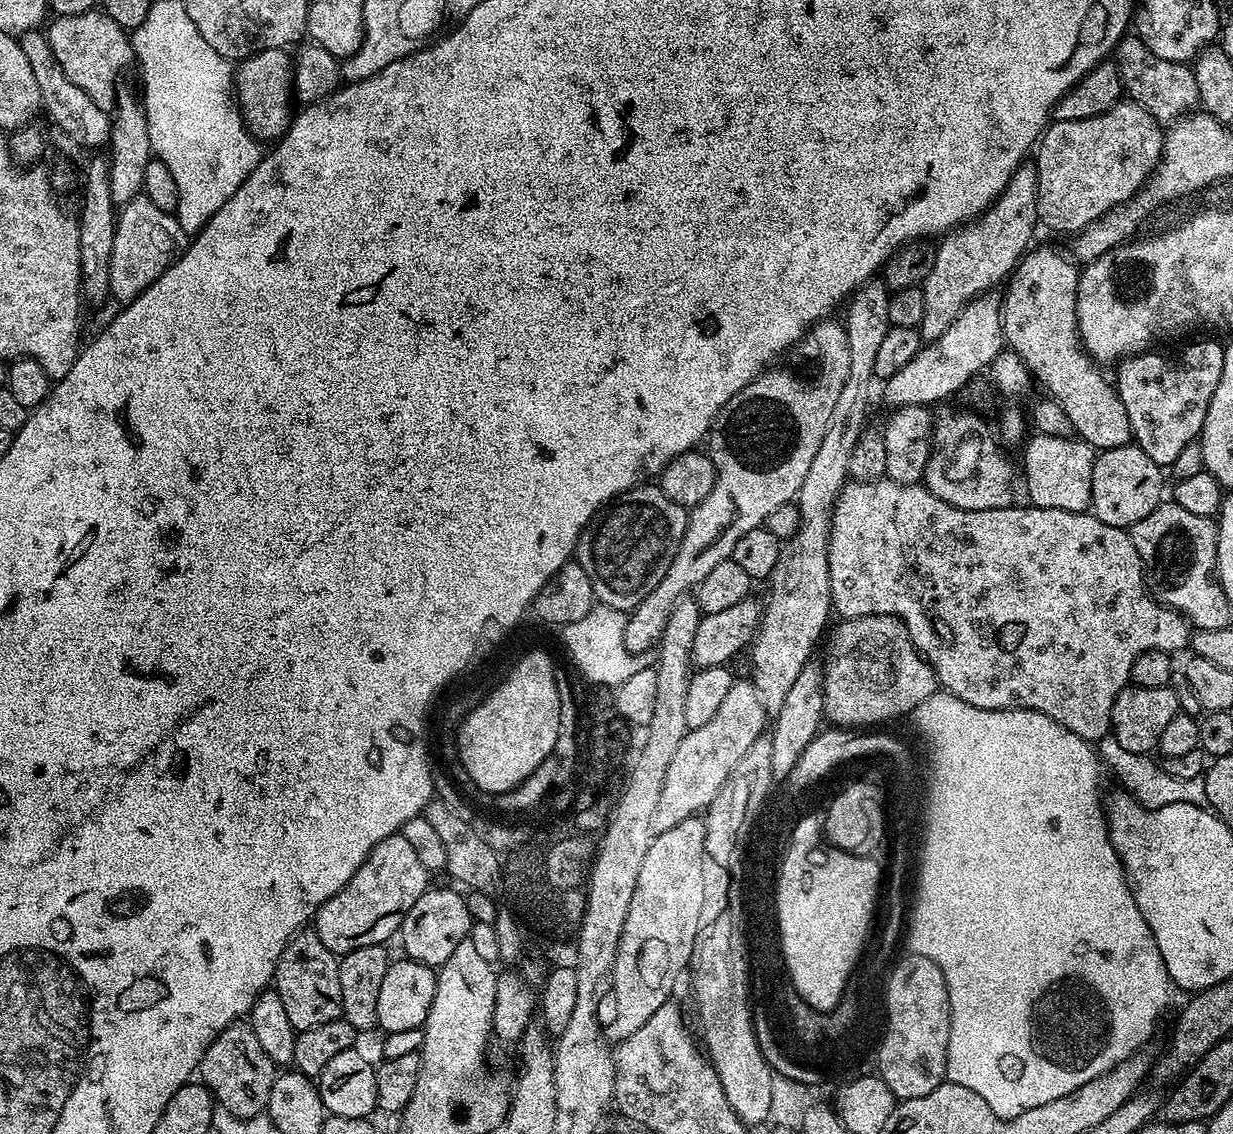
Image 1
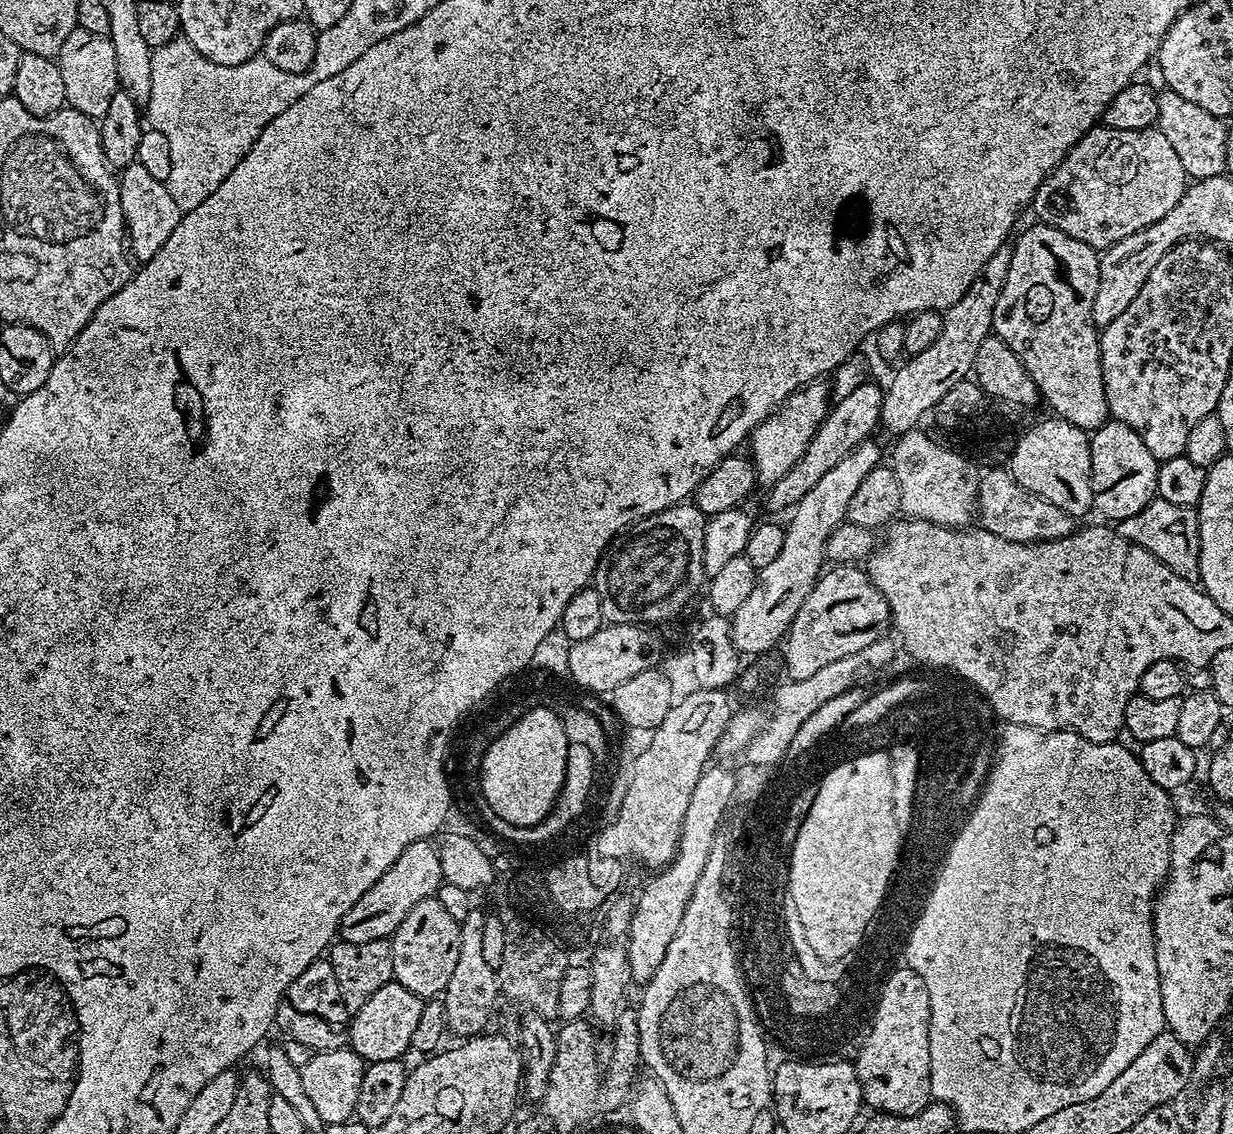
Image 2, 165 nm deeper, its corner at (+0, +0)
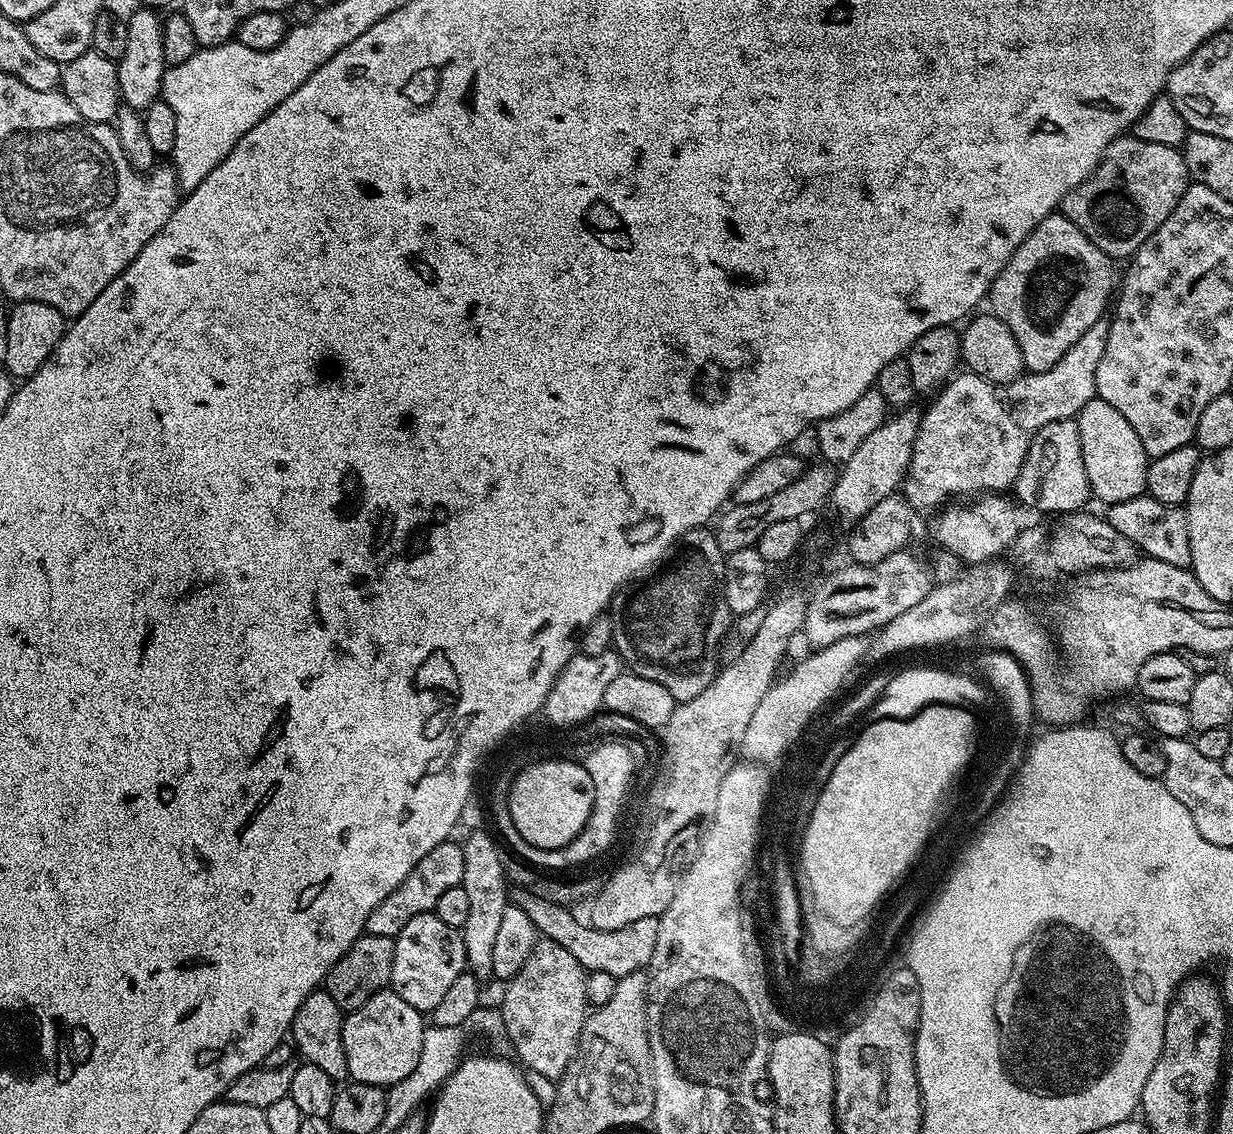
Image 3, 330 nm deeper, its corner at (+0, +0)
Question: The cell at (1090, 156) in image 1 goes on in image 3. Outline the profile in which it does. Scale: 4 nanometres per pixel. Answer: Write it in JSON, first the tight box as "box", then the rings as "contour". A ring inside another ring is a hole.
{"box":[1062,138,1190,257],"contour":[[[1117,138],[1095,172],[1079,187],[1066,193],[1062,214],[1105,256],[1131,257],[1166,222],[1187,190],[1190,177],[1183,151],[1171,144],[1155,144],[1135,138]]]}

